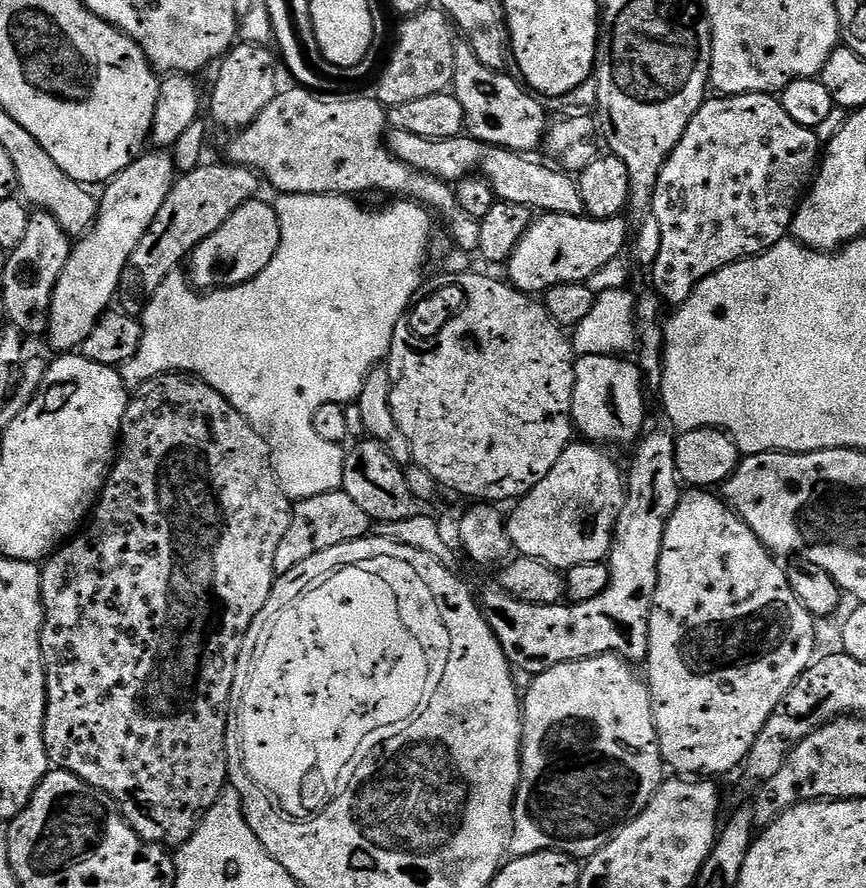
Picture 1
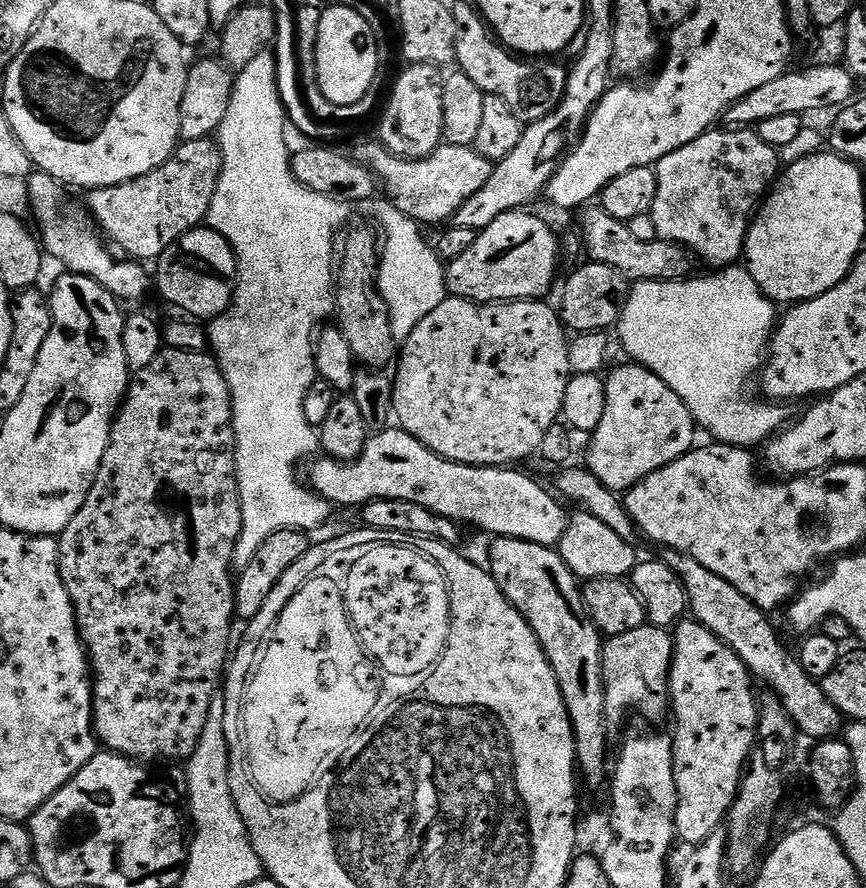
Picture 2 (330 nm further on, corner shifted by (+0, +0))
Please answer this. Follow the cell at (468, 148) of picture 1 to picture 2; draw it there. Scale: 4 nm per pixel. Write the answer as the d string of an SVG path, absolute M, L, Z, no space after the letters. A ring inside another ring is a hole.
M599 206L585 207L580 214L580 232L584 235L584 248L588 251L589 261L618 270L629 282L680 282L689 275L687 272L691 270L693 261L680 245L659 238L654 242L642 242L630 234L625 221L610 218L610 214Z

